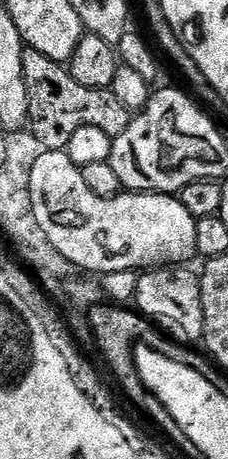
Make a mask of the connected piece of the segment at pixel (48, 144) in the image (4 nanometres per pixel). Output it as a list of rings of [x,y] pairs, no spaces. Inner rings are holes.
[[[24,49],[23,79],[27,89],[29,133],[41,140],[44,150],[61,150],[69,144],[69,136],[82,126],[101,128],[113,140],[129,128],[133,114],[118,100],[112,89],[85,88],[71,78],[66,65],[41,56],[41,52]]]

